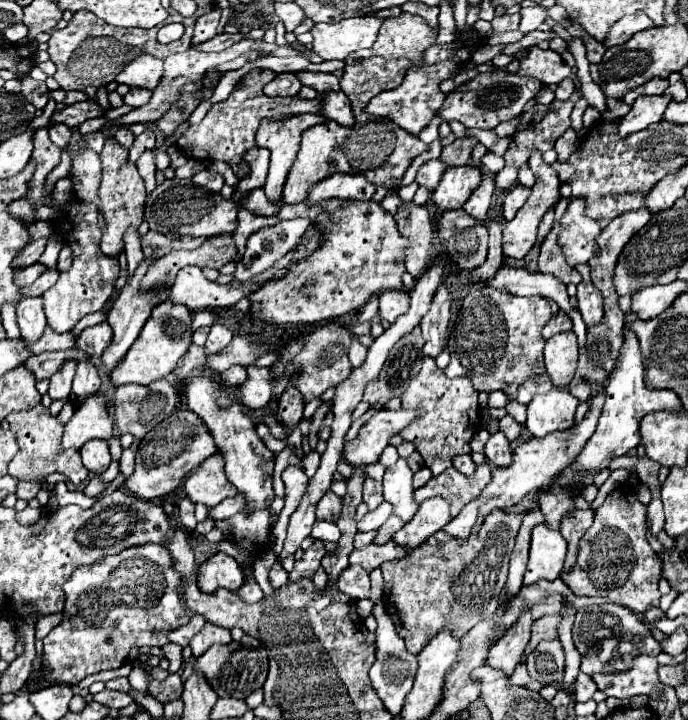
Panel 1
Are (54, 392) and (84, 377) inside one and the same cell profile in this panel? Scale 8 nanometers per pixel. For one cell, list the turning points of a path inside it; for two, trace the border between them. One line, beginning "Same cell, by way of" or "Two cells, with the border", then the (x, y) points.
Two cells, with the border (71, 400), (72, 383), (73, 378), (75, 377), (77, 363)

